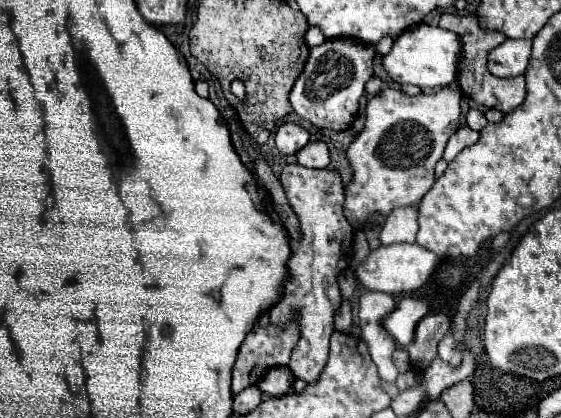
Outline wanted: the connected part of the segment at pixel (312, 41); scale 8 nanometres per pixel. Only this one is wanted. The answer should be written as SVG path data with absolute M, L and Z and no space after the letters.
M312 26L312 28L308 28L308 32L305 34L305 42L310 46L310 48L312 48L312 46L318 46L318 44L326 42L326 36L322 34L322 30L320 30L320 28Z

